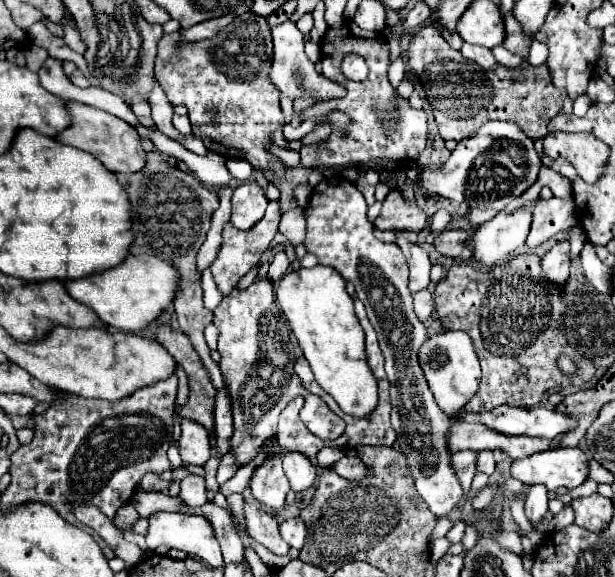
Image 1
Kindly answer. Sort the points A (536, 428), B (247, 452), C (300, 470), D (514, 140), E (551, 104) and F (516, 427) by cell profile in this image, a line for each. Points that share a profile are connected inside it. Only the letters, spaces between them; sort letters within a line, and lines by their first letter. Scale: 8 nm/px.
A F
B
C
D
E

